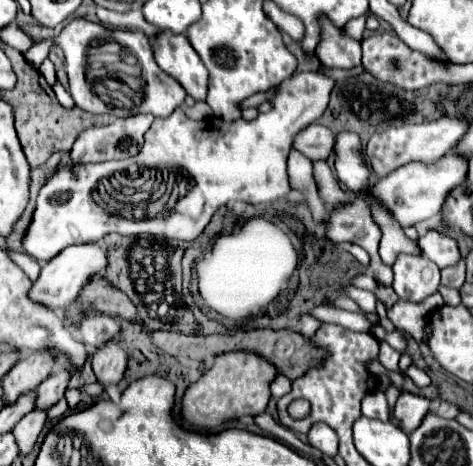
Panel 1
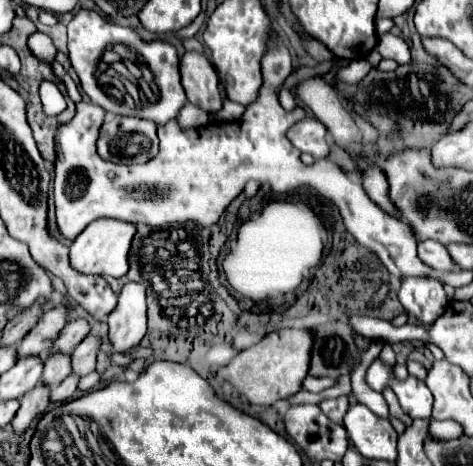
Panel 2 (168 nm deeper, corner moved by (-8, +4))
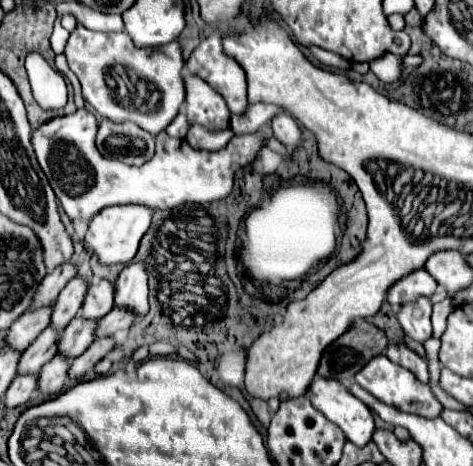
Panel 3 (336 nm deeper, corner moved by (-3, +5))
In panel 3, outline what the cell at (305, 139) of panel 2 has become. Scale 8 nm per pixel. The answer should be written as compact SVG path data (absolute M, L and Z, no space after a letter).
M277 114L273 120L271 120L271 126L273 126L273 134L279 142L291 146L291 148L299 148L303 144L303 134L301 134L301 128L297 124L297 120L291 116L291 114Z

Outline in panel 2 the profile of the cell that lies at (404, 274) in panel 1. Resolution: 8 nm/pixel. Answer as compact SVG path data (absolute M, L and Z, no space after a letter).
M404 279L398 299L406 313L424 325L432 325L448 305L442 285L434 279Z

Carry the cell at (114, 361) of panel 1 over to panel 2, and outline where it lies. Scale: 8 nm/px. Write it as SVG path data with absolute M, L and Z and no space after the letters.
M126 283L118 295L118 305L108 315L110 341L118 353L134 349L146 333L146 287L142 283Z

